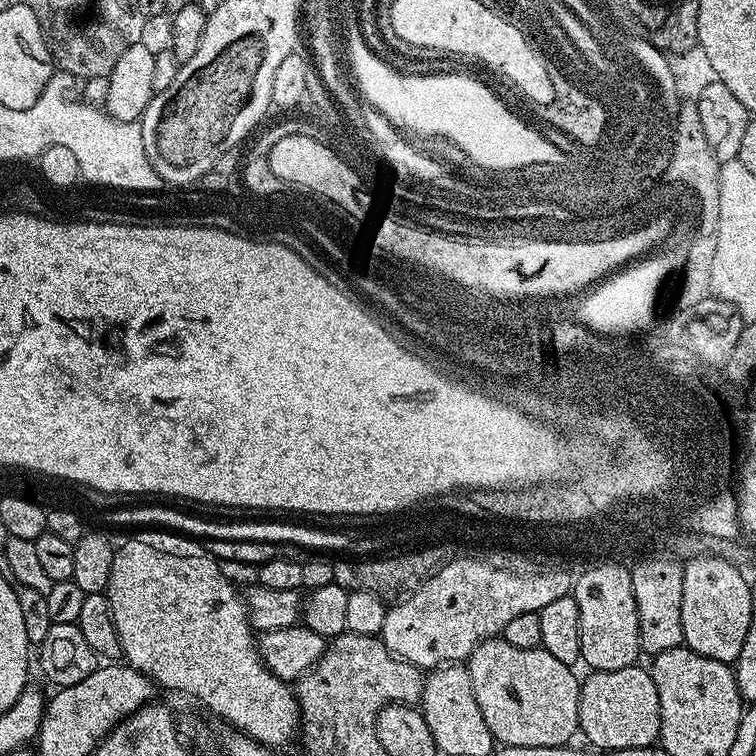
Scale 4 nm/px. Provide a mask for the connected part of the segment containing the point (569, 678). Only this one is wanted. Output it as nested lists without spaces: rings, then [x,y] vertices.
[[[502,638],[484,640],[476,645],[467,658],[466,667],[474,686],[474,698],[478,698],[478,710],[490,726],[490,734],[497,745],[510,748],[563,748],[572,735],[580,732],[578,706],[580,705],[581,677],[575,676],[566,662],[558,662],[554,654],[544,647],[523,648],[514,646]]]

